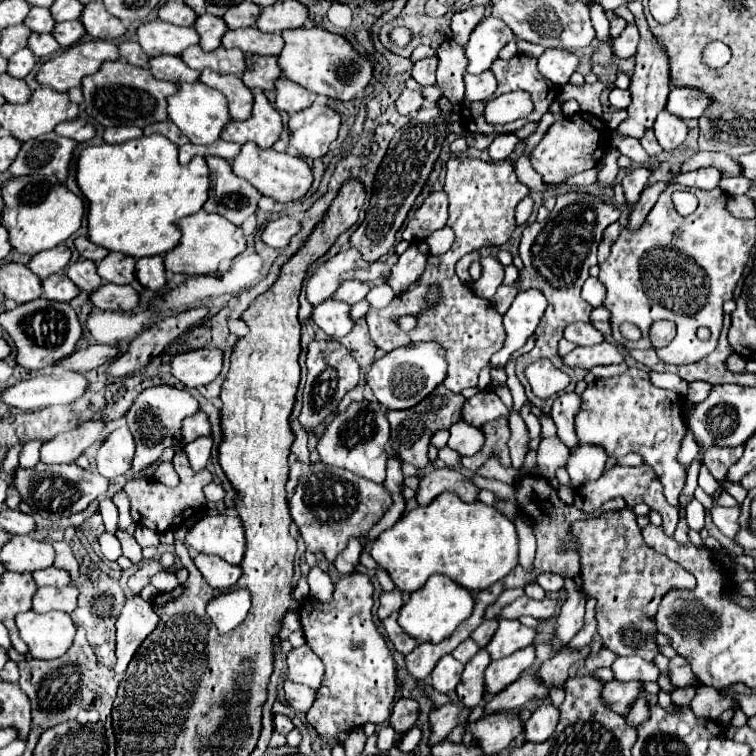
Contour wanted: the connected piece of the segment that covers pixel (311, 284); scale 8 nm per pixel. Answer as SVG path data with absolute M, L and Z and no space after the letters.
M348 247L328 261L324 261L308 279L306 285L306 299L312 305L318 305L332 297L332 293L338 289L338 285L346 279L358 279L366 283L374 283L381 279L387 279L390 269L396 262L396 256L392 256L387 262L374 261L366 263L362 261L360 253L354 247Z

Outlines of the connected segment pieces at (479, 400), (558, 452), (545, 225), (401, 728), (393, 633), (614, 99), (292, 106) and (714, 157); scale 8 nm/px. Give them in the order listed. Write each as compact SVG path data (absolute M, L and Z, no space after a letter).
M488 391L476 393L462 407L462 419L466 423L488 423L498 417L508 417L508 409L498 395Z
M546 437L540 441L538 447L538 467L540 475L546 479L556 477L556 469L564 467L568 461L570 449L558 437Z
M568 191L568 193L558 195L554 209L550 211L550 215L544 221L532 223L524 229L524 235L520 241L520 259L524 263L524 269L520 271L520 291L530 289L530 287L540 289L548 299L548 309L536 329L536 347L516 359L515 373L516 376L523 373L517 378L526 389L528 401L538 405L542 409L542 413L550 413L552 399L538 399L530 391L524 369L536 361L537 351L540 351L540 359L542 357L552 359L552 363L556 367L560 367L562 359L558 355L558 341L562 339L564 327L574 321L584 321L584 323L590 321L588 317L590 317L592 305L580 297L580 289L582 289L584 281L588 279L588 269L592 265L596 265L596 249L600 245L604 229L610 223L618 221L618 217L620 217L620 211L612 203L602 201L596 195Z
M402 699L402 701L396 701L394 709L392 709L392 715L390 715L390 725L398 731L398 739L414 727L414 721L418 719L418 703L416 701L408 701L408 699Z
M392 613L392 615L386 617L382 623L384 623L384 629L386 629L386 633L388 633L388 639L394 643L394 649L406 655L406 653L410 653L410 651L418 645L418 641L416 641L414 637L406 635L406 633L402 631L402 627L398 625L396 619L398 619L398 613Z
M614 87L610 91L610 103L616 107L616 109L626 109L630 105L630 91L622 91L618 87Z
M276 79L276 109L278 111L286 111L286 113L296 113L302 111L306 107L310 107L316 99L316 93L300 87L298 83L292 83L290 79Z
M696 153L682 163L682 173L696 171L700 167L716 167L722 173L722 177L740 175L740 165L724 153Z

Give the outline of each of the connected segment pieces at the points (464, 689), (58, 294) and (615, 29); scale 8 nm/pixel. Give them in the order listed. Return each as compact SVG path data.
M484 649L478 651L478 655L464 665L462 681L456 687L456 695L460 697L460 703L468 709L482 703L484 697L484 669L488 667L490 657Z
M64 271L56 273L56 275L50 275L48 279L42 281L42 295L48 297L48 299L52 299L52 301L68 303L78 293L80 293L80 289L68 279L68 275Z
M606 11L606 17L610 19L610 35L612 37L618 37L620 31L626 27L626 21L618 15L614 15L614 11Z

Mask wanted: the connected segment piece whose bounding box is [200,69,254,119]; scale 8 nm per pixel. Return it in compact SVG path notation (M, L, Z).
M212 69L200 73L200 81L208 87L220 91L228 101L228 111L232 119L248 119L252 111L252 91L236 75L222 75Z

